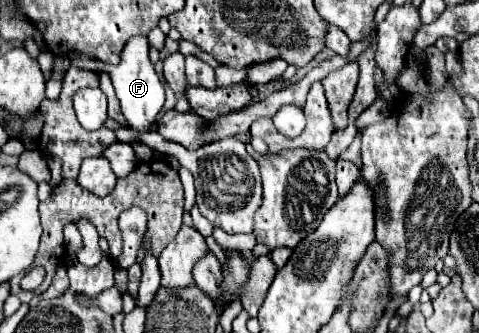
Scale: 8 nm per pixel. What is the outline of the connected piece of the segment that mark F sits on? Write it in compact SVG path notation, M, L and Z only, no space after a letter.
M136 36L126 44L126 48L122 52L122 62L118 66L104 64L104 62L98 62L98 60L90 60L84 54L70 54L70 62L78 68L108 72L110 78L112 78L112 84L116 88L116 96L120 100L120 106L122 106L122 114L126 116L130 128L136 130L136 132L142 132L142 134L150 132L152 124L156 122L160 108L164 106L164 88L162 88L160 78L154 72L154 66L148 58L148 40L144 36Z

